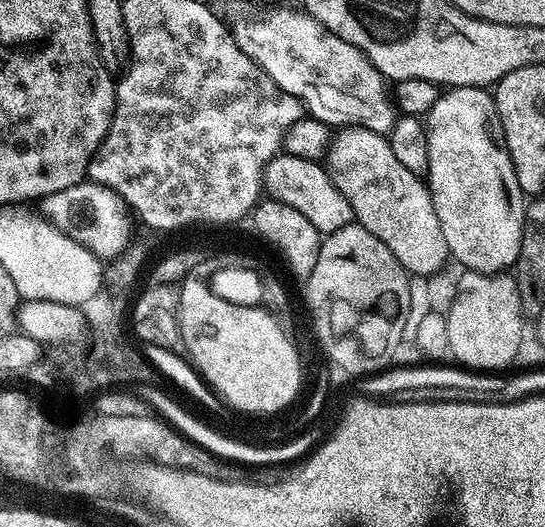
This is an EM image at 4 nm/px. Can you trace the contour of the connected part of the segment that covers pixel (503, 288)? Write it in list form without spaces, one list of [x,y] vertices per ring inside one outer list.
[[[460,272],[451,306],[445,309],[449,323],[451,357],[460,366],[476,371],[503,371],[519,353],[523,341],[523,308],[517,283],[510,272]]]

